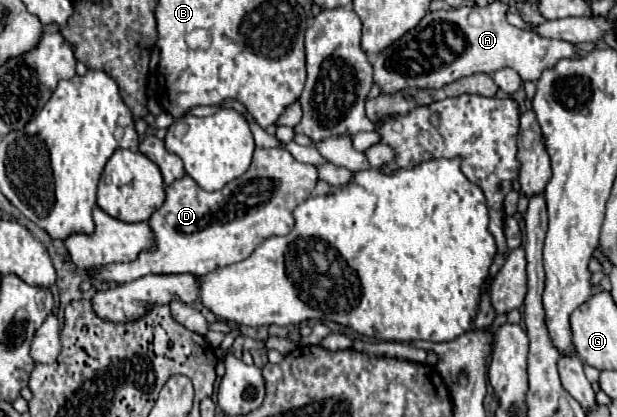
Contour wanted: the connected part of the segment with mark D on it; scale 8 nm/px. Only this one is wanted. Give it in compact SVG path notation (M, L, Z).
M256 147L250 169L224 185L220 191L206 191L188 175L166 187L164 205L148 219L154 235L154 249L142 251L130 263L98 265L86 271L98 281L128 283L144 275L206 275L218 267L244 261L262 241L286 235L294 227L292 211L306 201L318 181L314 165L298 163L286 149Z

